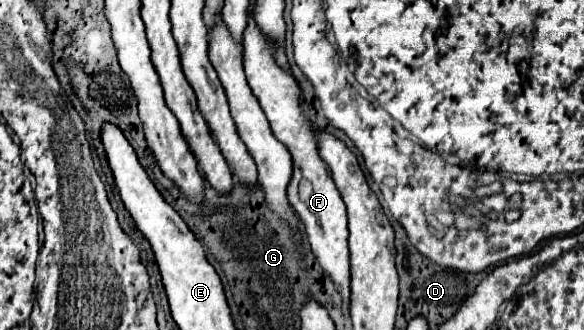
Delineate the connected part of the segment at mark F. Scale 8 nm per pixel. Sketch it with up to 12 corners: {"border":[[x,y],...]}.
{"border":[[249,17],[245,75],[293,155],[289,203],[349,313],[345,203],[299,89]]}

